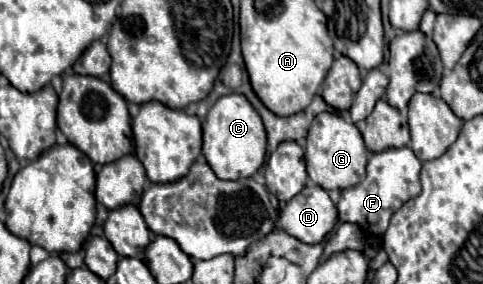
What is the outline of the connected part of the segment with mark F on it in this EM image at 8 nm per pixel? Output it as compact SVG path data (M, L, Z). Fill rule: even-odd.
M391 148L391 150L383 150L383 152L373 154L367 164L365 180L359 182L357 186L345 188L341 192L341 198L337 202L339 222L341 224L351 222L351 224L359 226L359 230L363 232L363 236L367 240L381 238L389 226L389 218L407 200L419 196L419 192L421 192L419 172L421 172L421 162L411 152L411 148Z

